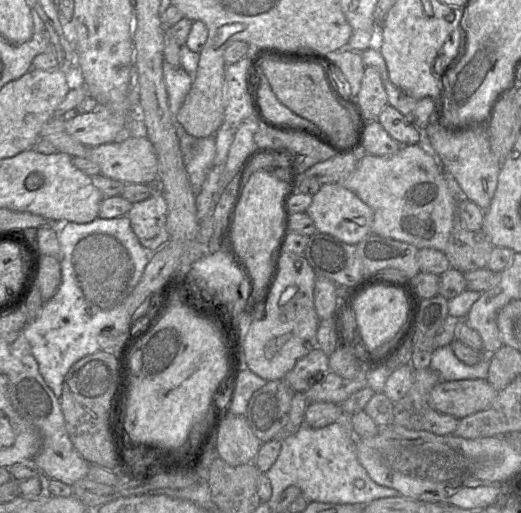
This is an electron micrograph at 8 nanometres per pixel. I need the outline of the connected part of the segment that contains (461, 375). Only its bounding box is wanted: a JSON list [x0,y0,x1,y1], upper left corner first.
[430,344,490,381]

